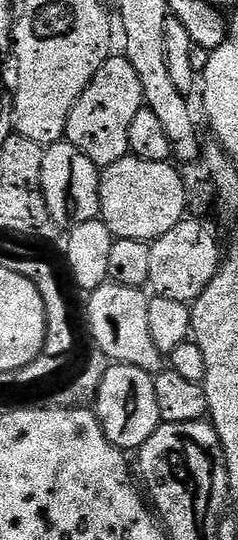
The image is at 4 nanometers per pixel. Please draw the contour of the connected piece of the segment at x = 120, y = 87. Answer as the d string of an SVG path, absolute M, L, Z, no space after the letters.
M110 55L109 61L99 70L99 74L95 74L95 78L89 83L87 90L83 90L79 102L75 102L75 106L67 118L64 139L68 143L74 144L83 154L87 154L87 158L91 158L93 163L98 166L108 166L119 162L123 157L130 155L131 121L135 119L135 114L139 114L139 110L144 104L145 91L139 82L139 74L135 74L135 66L131 66L131 62L125 59L124 55Z

